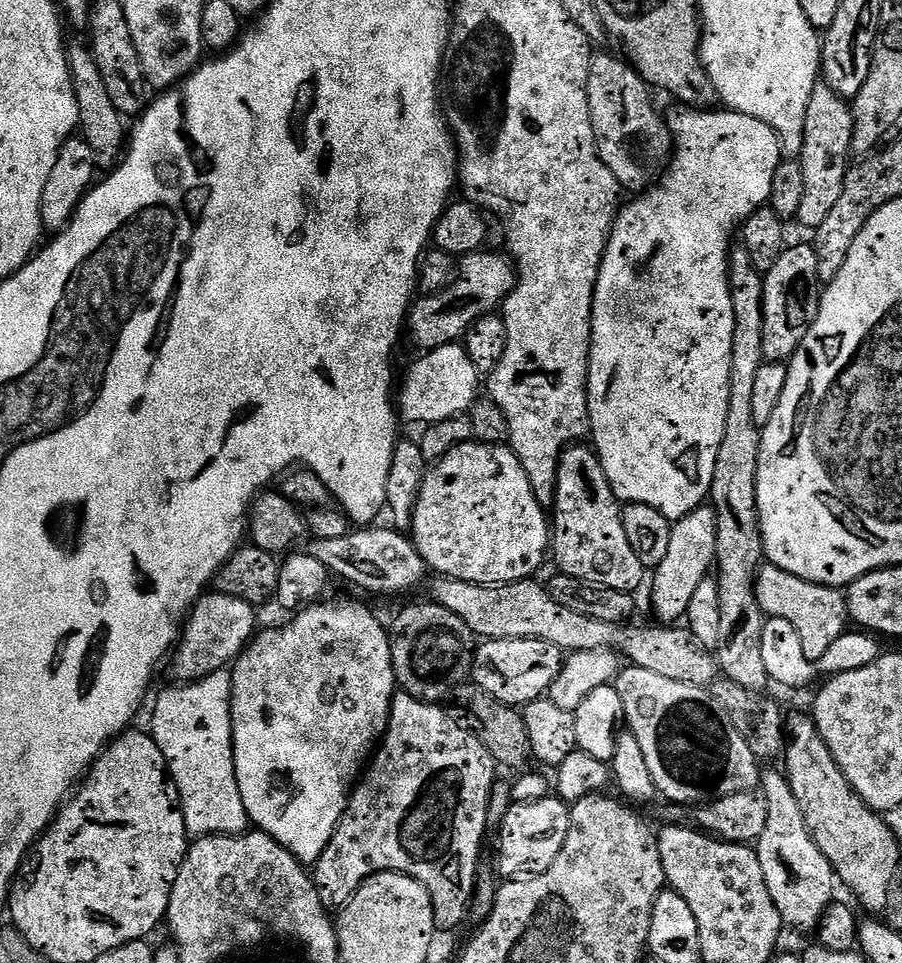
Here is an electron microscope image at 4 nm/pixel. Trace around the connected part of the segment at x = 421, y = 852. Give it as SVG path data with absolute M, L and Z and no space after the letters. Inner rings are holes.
M402 691L393 695L387 733L379 741L366 771L353 787L346 810L326 850L322 850L310 872L318 898L322 898L325 908L343 908L353 892L374 874L401 872L426 886L434 906L436 926L441 933L454 931L464 916L466 920L469 915L481 867L480 847L484 844L484 831L490 828L488 799L492 796L493 784L498 780L498 765L472 732L467 732L440 708L443 707L415 700Z

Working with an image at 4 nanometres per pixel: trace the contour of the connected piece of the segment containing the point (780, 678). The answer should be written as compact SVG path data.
M767 617L762 626L762 663L766 666L766 674L773 685L781 684L784 688L804 688L807 684L817 683L816 675L824 672L825 677L837 676L850 670L862 670L862 666L870 666L882 655L882 648L876 645L877 637L864 630L846 630L838 638L838 642L830 645L830 650L822 654L822 658L810 661L802 654L802 642L798 630L786 622L786 618Z

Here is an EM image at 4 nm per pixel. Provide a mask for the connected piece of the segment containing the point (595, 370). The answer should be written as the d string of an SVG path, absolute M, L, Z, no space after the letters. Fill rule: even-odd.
M680 106L677 109L677 112L667 113L666 116L666 123L668 131L672 135L672 147L674 149L671 153L670 163L667 165L666 171L655 183L643 189L637 195L640 196L637 200L630 201L628 205L625 203L617 211L616 219L612 222L612 230L608 233L608 245L604 248L604 257L600 263L600 273L596 279L596 289L594 290L594 298L592 299L592 345L590 346L590 354L588 355L588 426L590 429L590 440L593 440L591 443L594 445L596 455L600 458L600 465L610 482L612 492L615 494L616 499L624 504L650 506L654 510L658 510L658 514L662 514L673 522L686 518L686 514L690 514L695 508L701 507L709 499L712 491L714 462L718 462L718 446L722 446L722 434L726 434L726 410L730 410L730 354L734 346L734 302L732 301L730 282L728 281L728 262L730 259L730 249L734 244L734 241L732 241L732 231L735 228L737 231L743 225L744 220L750 218L750 214L754 214L754 210L758 210L768 204L768 199L774 186L774 170L778 170L778 166L782 162L780 140L776 136L776 131L770 126L766 126L766 122L758 122L746 114L731 110L701 110L687 106Z

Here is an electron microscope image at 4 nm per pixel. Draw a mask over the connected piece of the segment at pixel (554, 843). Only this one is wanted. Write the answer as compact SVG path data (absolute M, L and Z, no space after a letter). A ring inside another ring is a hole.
M555 794L544 796L538 801L513 802L498 826L501 877L519 880L546 874L546 870L554 866L554 858L558 858L558 853L562 851L571 821L569 805Z

